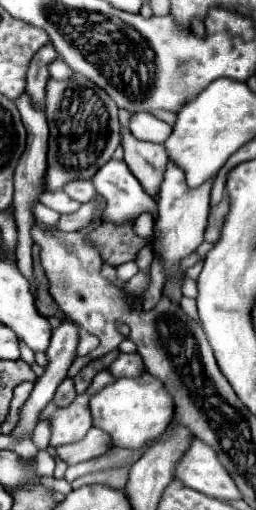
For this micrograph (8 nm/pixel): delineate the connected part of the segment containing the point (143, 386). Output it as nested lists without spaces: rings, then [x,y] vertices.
[[[149,372],[139,378],[121,378],[107,384],[91,396],[89,408],[93,414],[93,426],[105,430],[113,438],[115,446],[121,448],[139,448],[143,442],[159,438],[173,418],[171,394],[165,390],[163,382]]]

